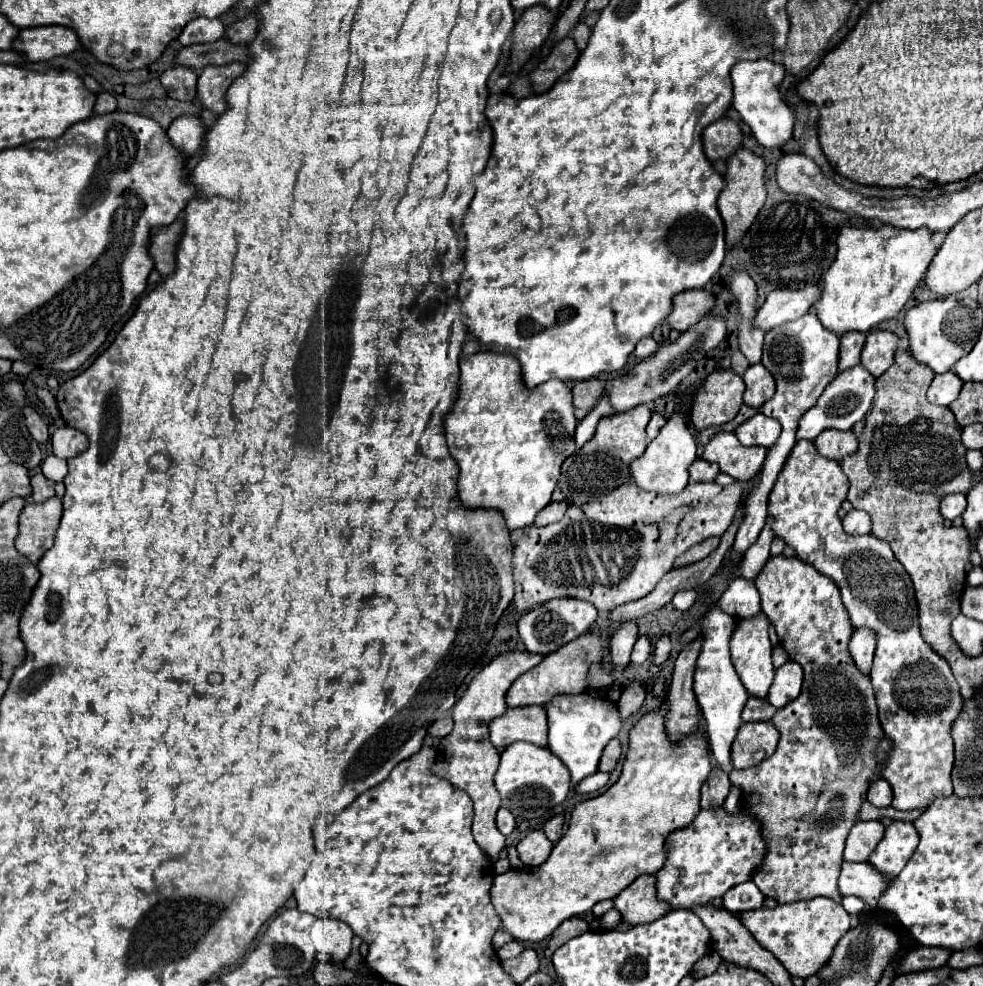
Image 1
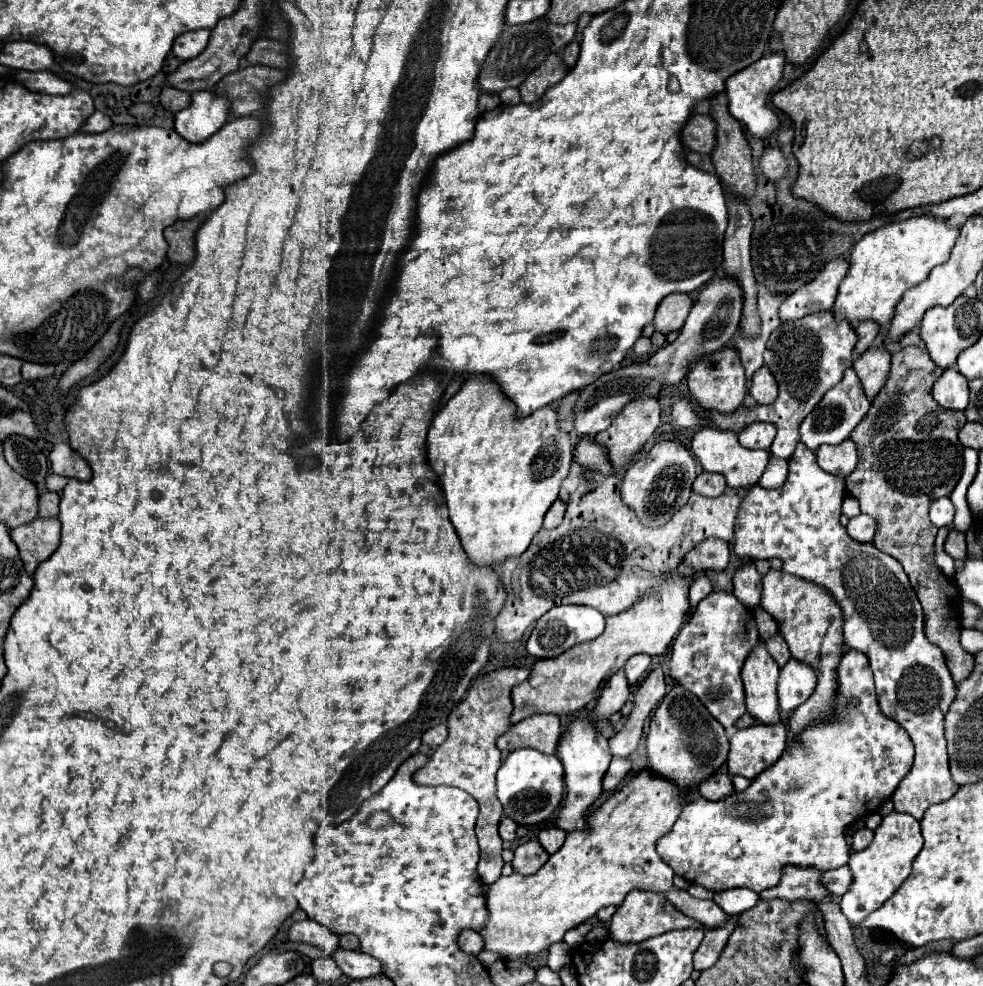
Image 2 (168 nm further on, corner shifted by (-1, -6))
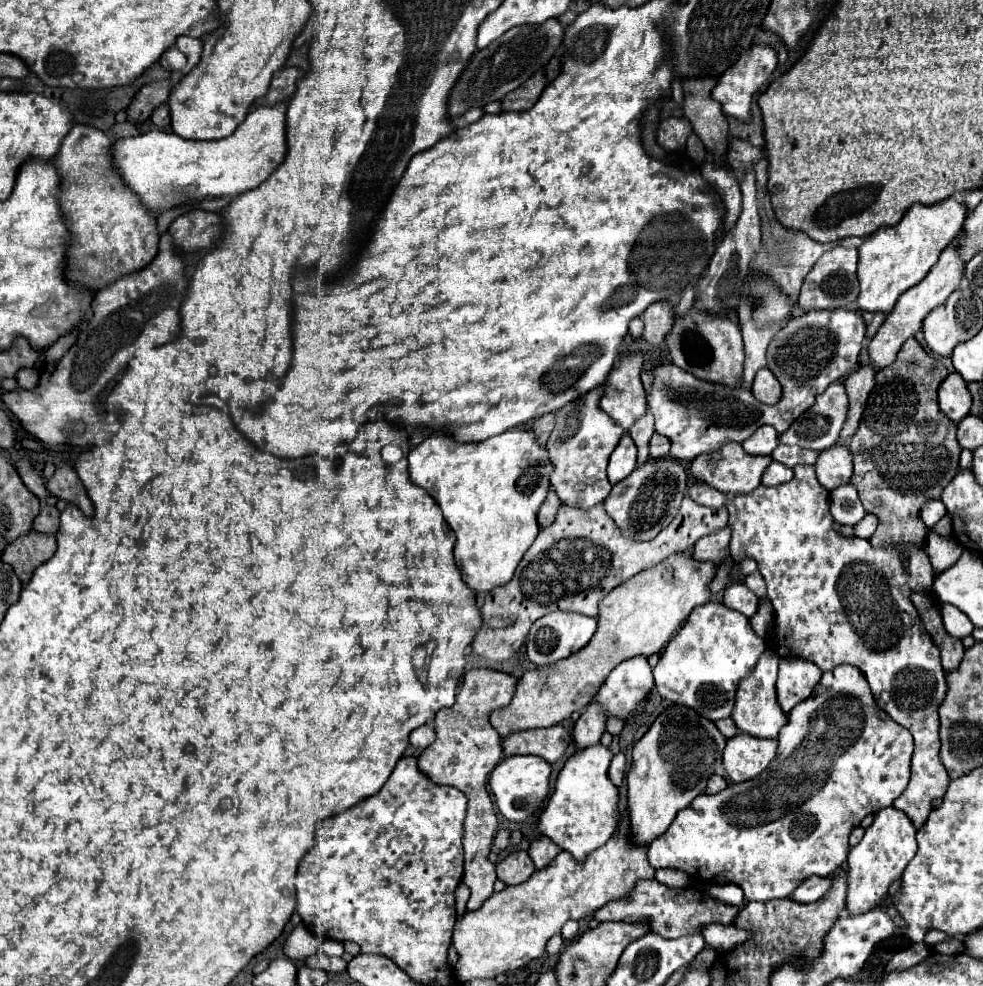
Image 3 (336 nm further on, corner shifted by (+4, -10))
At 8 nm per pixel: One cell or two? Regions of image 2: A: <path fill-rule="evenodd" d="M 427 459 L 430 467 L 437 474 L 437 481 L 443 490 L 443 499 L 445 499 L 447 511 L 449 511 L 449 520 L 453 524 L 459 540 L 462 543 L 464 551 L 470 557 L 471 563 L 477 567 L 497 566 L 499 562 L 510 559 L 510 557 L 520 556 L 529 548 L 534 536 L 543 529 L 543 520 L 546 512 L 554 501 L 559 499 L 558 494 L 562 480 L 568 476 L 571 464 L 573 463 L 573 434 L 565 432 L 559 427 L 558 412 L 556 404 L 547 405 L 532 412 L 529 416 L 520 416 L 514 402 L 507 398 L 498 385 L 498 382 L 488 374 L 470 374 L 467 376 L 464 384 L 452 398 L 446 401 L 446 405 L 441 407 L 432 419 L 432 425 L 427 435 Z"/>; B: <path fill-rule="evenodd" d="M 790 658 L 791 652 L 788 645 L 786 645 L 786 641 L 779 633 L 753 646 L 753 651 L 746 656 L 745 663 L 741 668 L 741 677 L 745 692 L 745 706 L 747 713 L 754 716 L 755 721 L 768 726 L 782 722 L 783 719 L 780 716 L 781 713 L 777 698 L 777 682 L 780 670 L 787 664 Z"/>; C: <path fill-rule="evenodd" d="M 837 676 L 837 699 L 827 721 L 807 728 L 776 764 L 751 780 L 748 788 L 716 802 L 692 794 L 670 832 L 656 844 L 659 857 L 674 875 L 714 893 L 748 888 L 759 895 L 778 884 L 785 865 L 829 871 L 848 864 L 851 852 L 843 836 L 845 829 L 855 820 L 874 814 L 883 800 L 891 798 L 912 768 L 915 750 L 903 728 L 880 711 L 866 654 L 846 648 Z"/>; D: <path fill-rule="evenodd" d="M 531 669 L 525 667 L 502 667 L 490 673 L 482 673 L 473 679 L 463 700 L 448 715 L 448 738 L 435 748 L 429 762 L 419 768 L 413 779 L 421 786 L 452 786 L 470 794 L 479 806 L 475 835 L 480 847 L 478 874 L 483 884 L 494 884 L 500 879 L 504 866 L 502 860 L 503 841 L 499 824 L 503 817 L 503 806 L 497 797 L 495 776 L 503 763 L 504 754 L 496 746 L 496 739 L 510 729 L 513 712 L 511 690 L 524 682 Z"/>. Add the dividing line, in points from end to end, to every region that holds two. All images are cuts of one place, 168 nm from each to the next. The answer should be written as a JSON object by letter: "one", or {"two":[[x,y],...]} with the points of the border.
{"A":"one","B":{"two":[[764,641],[765,648],[781,668]]},"C":"one","D":"one"}

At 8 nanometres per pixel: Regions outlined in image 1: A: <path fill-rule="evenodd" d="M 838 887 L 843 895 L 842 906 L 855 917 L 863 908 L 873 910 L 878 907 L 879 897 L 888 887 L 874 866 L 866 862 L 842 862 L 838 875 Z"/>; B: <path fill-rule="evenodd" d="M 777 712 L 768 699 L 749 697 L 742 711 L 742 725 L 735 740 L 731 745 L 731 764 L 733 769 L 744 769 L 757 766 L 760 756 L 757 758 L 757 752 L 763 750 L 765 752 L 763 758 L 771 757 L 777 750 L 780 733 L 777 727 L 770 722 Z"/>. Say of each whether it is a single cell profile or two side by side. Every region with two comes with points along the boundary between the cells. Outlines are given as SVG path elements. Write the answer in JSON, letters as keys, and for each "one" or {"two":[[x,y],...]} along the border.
{"A":{"two":[[844,897],[856,895],[864,901],[867,907]]},"B":{"two":[[769,721],[755,720],[742,723]]}}

